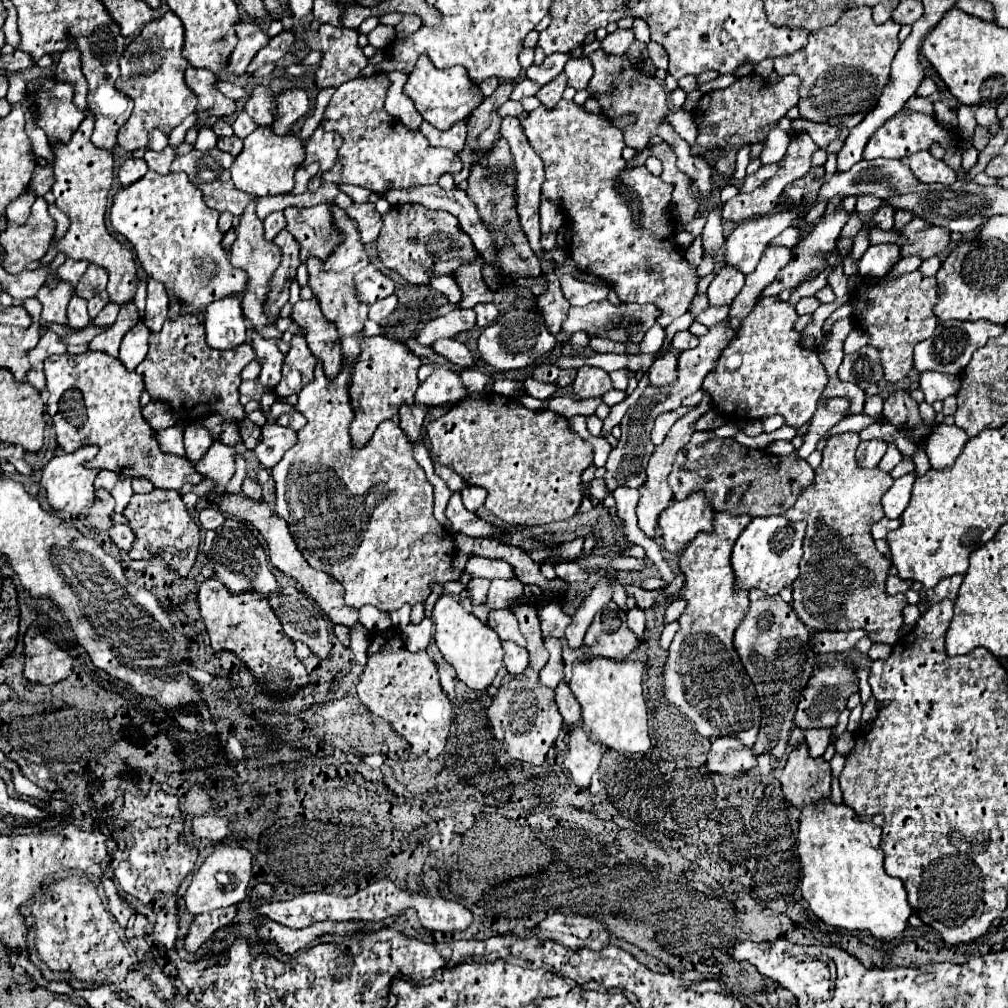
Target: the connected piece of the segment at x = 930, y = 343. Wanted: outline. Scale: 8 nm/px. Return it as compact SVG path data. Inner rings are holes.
M978 319L978 323L938 323L934 335L930 339L924 339L922 343L916 345L914 349L914 367L922 371L942 371L942 373L962 373L962 369L970 363L972 353L982 347L990 337L1000 337L1006 331L1006 325L996 325L996 323L986 323L984 319Z

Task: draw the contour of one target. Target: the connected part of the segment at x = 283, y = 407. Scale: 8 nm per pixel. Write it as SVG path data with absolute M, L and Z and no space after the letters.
M275 402L274 405L270 408L270 410L265 413L266 419L268 422L276 421L276 419L282 415L282 413L290 412L295 410L294 406L290 406L288 404L284 404L281 402Z

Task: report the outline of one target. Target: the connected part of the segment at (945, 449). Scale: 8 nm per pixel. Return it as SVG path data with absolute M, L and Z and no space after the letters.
M934 425L926 439L926 453L930 457L930 465L936 469L950 467L954 459L960 455L968 435L964 429L956 425Z

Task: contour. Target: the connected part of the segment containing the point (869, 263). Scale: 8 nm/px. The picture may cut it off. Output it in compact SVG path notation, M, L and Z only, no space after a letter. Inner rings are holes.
M870 245L864 257L858 261L858 273L866 281L882 279L898 259L900 253L896 245Z

